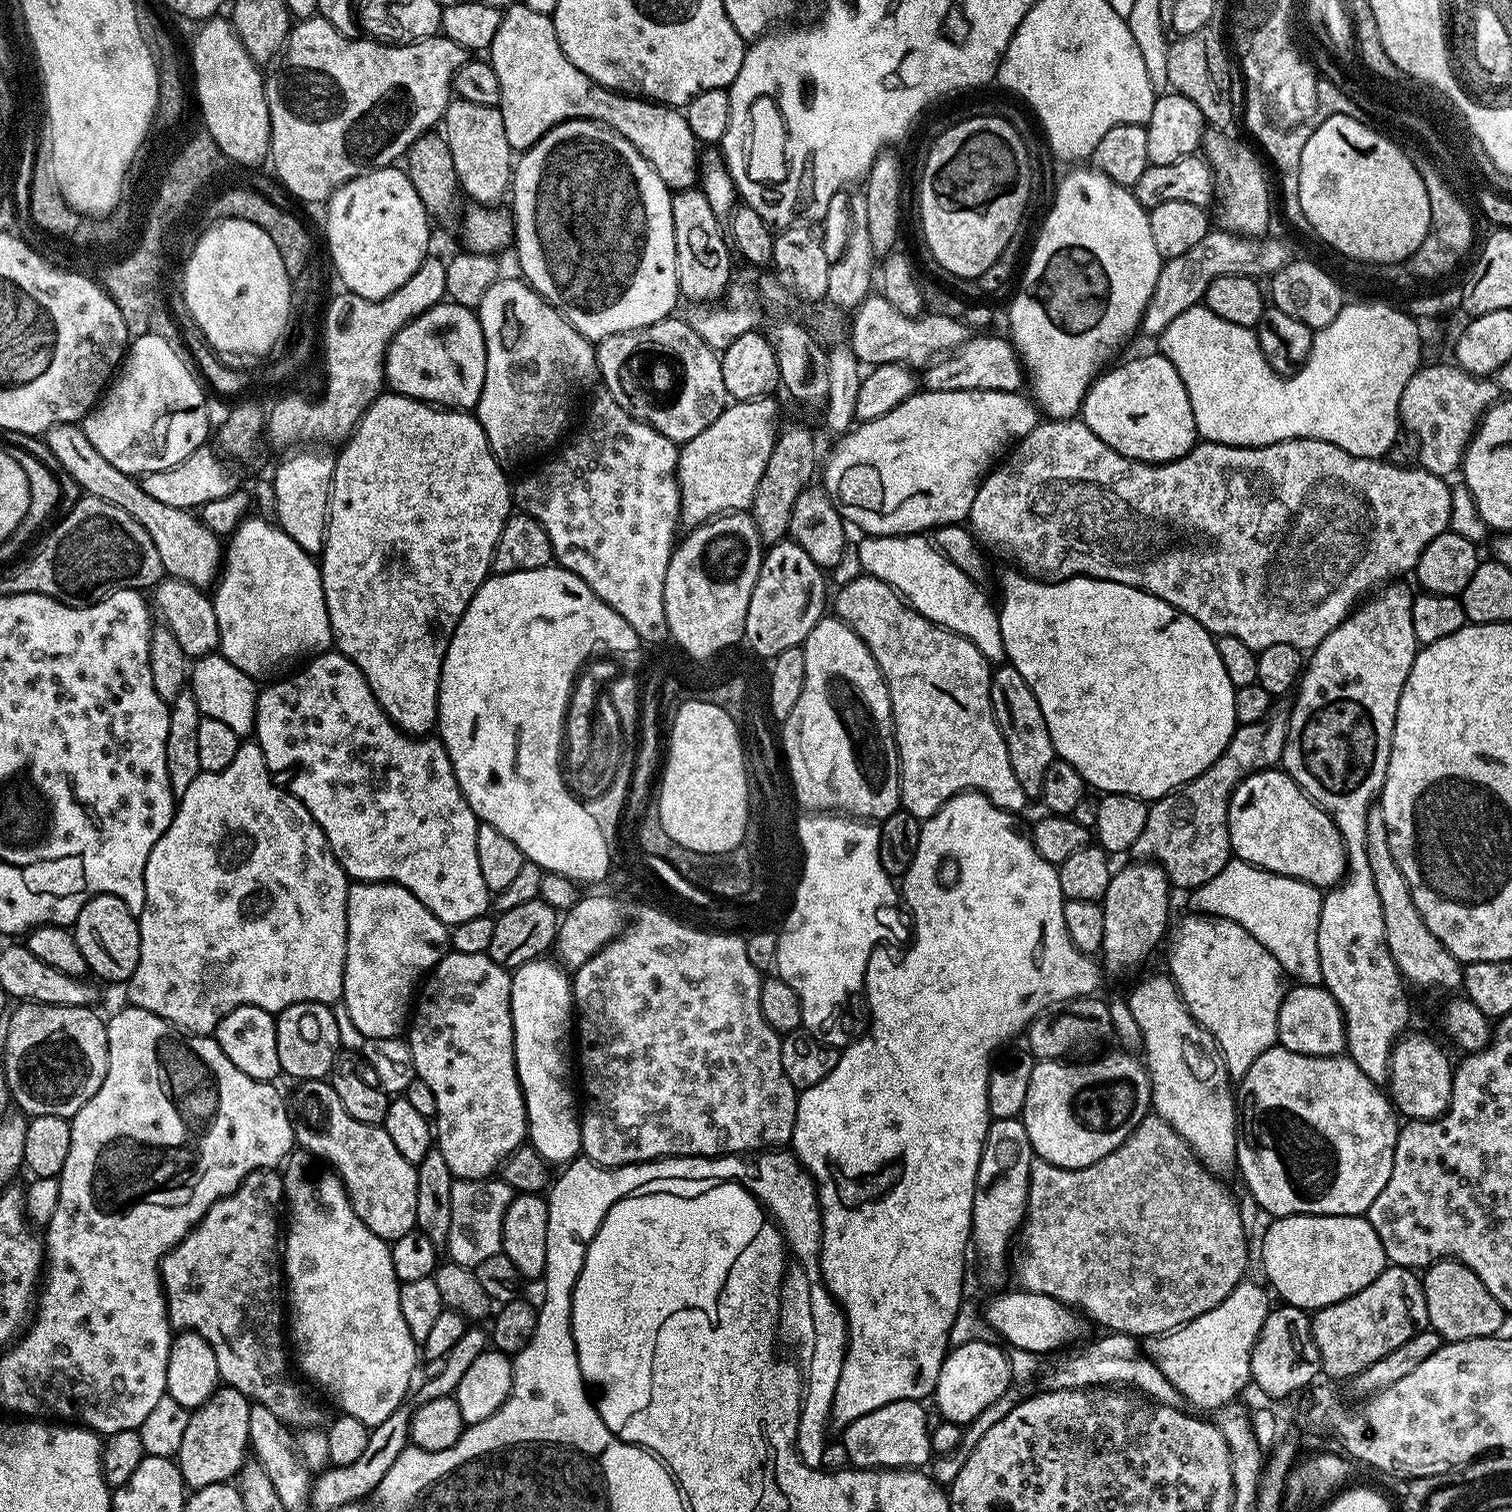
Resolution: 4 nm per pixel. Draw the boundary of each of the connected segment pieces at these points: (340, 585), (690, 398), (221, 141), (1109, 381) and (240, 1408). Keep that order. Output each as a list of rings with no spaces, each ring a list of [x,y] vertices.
[[[391,390],[385,391],[367,408],[356,423],[356,429],[344,441],[336,456],[332,475],[332,497],[328,499],[328,535],[324,538],[324,550],[318,560],[320,574],[326,574],[320,577],[332,627],[334,648],[346,658],[350,658],[350,662],[354,662],[358,670],[362,670],[382,710],[401,732],[406,732],[409,736],[424,738],[431,733],[428,732],[431,728],[433,731],[437,727],[440,671],[448,643],[474,594],[480,589],[480,585],[489,579],[498,534],[502,534],[502,526],[514,512],[514,492],[510,487],[510,480],[508,484],[507,478],[504,477],[504,472],[505,469],[496,461],[495,454],[490,450],[480,421],[471,411],[453,410],[409,396],[397,396]]]
[[[669,318],[662,322],[654,322],[645,328],[638,330],[626,330],[622,334],[610,334],[605,340],[599,341],[595,345],[596,350],[596,366],[598,369],[599,379],[604,379],[607,395],[614,398],[614,402],[618,402],[618,406],[622,406],[622,410],[626,410],[626,414],[630,414],[635,420],[646,422],[654,430],[658,430],[658,434],[666,434],[666,438],[670,438],[677,446],[684,444],[690,438],[694,438],[698,434],[702,434],[702,430],[706,430],[706,426],[710,426],[710,422],[714,422],[723,414],[726,405],[729,403],[730,397],[726,390],[726,382],[722,382],[722,366],[720,365],[720,356],[717,349],[711,348],[702,337],[692,329],[691,323],[687,319],[676,320],[677,318]]]
[[[209,18],[199,25],[196,37],[192,40],[192,72],[196,75],[196,100],[200,103],[200,112],[204,115],[203,126],[219,146],[224,158],[236,164],[256,164],[269,155],[272,146],[272,127],[270,110],[264,93],[265,73],[260,72],[261,65],[252,59],[242,46],[238,34],[232,29],[231,19]]]
[[[1159,354],[1140,356],[1111,368],[1093,380],[1084,395],[1082,409],[1084,424],[1090,426],[1106,446],[1126,458],[1147,464],[1177,460],[1196,447],[1194,410],[1190,410],[1190,398],[1182,378],[1178,378],[1178,370],[1174,370],[1167,358]]]
[[[227,1386],[217,1387],[206,1403],[189,1415],[176,1461],[185,1485],[192,1490],[231,1481],[239,1475],[250,1448],[250,1408],[247,1396]]]

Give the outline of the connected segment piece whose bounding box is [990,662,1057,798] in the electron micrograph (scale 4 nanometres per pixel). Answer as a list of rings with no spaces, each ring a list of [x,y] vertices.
[[[1007,662],[1001,663],[992,673],[990,698],[992,713],[996,715],[996,724],[1010,754],[1010,766],[1014,766],[1014,778],[1018,778],[1018,786],[1022,786],[1029,798],[1039,797],[1046,769],[1052,760],[1057,759],[1050,742],[1050,730],[1046,730],[1046,718],[1042,718],[1042,706],[1038,706],[1034,690],[1026,686],[1026,678],[1022,678],[1022,674],[1018,674],[1018,670]]]

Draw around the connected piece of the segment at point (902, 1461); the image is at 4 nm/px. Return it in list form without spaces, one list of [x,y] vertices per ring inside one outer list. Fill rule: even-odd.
[[[895,1400],[847,1424],[843,1429],[847,1463],[857,1468],[873,1469],[919,1469],[927,1465],[934,1453],[928,1427],[929,1413],[924,1406],[919,1400]]]

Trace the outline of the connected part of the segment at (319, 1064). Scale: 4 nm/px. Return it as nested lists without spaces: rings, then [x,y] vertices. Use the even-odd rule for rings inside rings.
[[[307,1000],[286,1006],[281,1012],[275,1013],[275,1018],[281,1073],[285,1077],[293,1076],[297,1082],[324,1080],[342,1051],[338,1022],[331,1007],[317,1000]]]

